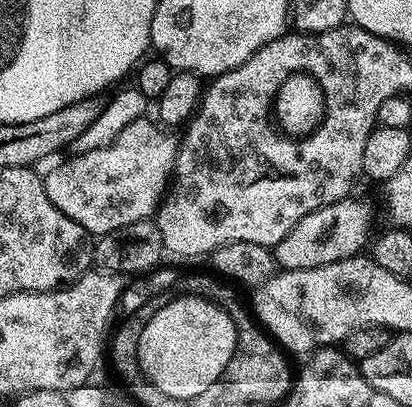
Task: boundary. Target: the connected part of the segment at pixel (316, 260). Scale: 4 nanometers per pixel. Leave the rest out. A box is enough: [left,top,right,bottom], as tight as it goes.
[274,198,374,271]

